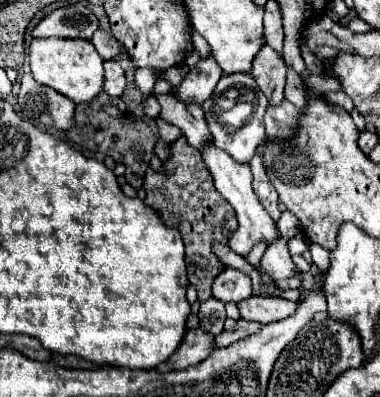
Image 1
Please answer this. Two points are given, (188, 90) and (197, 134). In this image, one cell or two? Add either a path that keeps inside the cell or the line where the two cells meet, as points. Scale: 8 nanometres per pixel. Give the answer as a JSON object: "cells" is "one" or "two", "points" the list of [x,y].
{"cells":"two","points":[[172,90],[173,93],[179,99],[181,99],[181,101],[184,101],[185,103],[198,103],[201,106]]}

